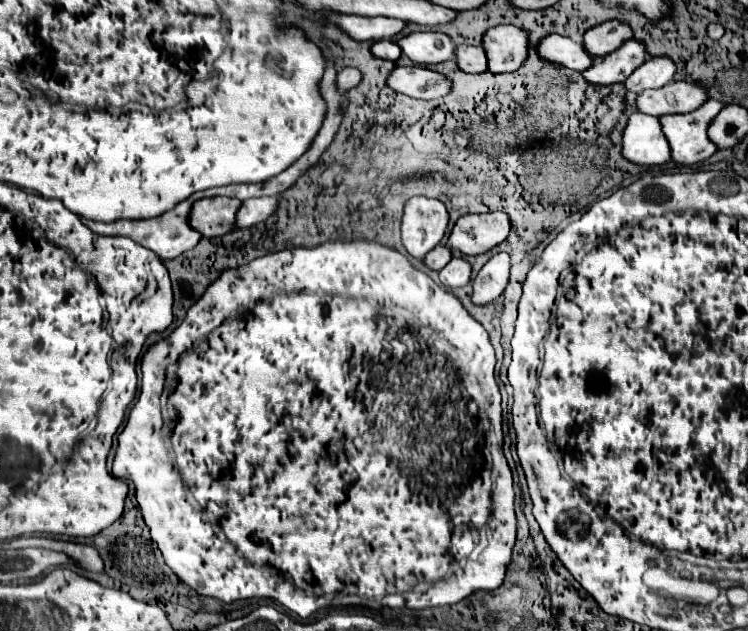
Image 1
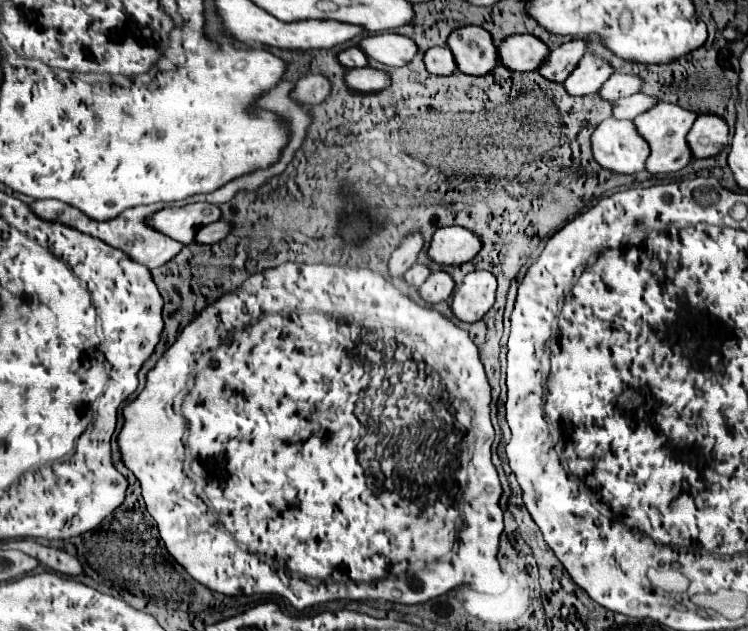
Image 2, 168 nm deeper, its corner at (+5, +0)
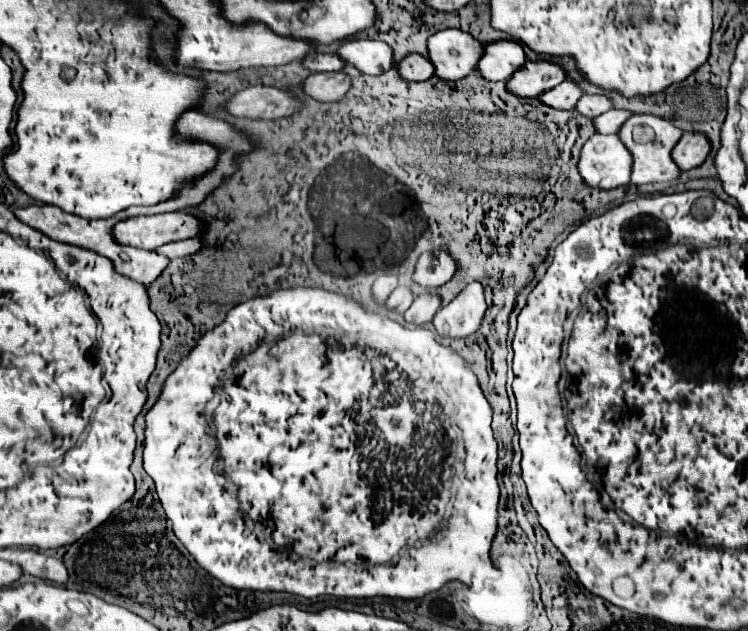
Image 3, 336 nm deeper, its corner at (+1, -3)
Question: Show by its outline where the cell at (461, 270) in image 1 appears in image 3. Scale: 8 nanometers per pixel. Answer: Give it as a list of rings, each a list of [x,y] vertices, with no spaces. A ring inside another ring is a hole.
[[[422,293],[414,299],[412,307],[404,313],[406,323],[412,325],[422,325],[426,321],[432,321],[432,317],[438,313],[442,307],[442,297],[438,293]]]

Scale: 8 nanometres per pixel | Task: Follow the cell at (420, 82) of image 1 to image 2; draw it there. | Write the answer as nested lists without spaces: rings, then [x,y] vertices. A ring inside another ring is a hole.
[[[352,68],[344,74],[344,82],[356,92],[378,92],[390,84],[390,76],[372,68]]]

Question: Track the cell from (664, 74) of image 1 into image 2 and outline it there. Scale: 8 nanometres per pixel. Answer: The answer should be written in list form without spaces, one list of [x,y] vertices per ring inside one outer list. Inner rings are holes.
[[[612,74],[604,86],[598,90],[598,96],[602,100],[614,102],[616,98],[622,96],[632,96],[634,92],[640,92],[644,80],[640,76],[626,76],[626,74]]]

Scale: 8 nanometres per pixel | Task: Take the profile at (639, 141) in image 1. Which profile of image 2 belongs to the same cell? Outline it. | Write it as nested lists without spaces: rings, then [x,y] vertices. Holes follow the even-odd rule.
[[[604,120],[590,136],[590,144],[594,162],[616,174],[636,174],[644,170],[650,154],[648,144],[630,120]]]

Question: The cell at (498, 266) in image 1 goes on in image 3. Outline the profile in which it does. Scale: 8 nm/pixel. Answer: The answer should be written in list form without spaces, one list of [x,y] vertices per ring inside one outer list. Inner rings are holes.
[[[478,281],[468,283],[454,301],[438,311],[434,317],[434,327],[440,335],[466,337],[482,325],[486,315],[486,297],[484,287]]]

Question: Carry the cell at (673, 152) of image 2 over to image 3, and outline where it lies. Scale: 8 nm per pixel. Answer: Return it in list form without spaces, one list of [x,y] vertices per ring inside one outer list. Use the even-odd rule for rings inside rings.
[[[638,113],[632,115],[624,125],[622,131],[618,131],[620,139],[630,147],[630,153],[634,155],[634,169],[632,169],[632,179],[630,185],[648,185],[648,183],[672,183],[680,177],[680,167],[672,159],[672,149],[674,143],[682,137],[682,129],[678,129],[674,123],[670,123],[664,117],[648,115],[648,113]]]

